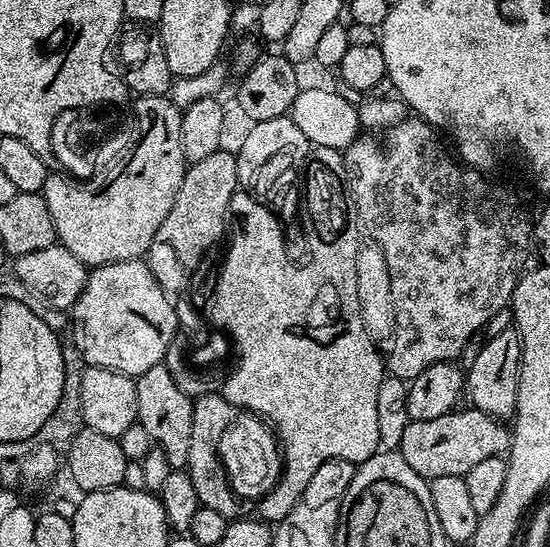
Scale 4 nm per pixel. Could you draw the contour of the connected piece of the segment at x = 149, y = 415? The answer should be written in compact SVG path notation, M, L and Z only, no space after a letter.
M163 364L142 372L135 379L138 392L138 412L136 417L150 432L153 443L164 453L164 458L172 468L187 467L190 456L190 420L192 419L193 399L189 398L178 384L174 384L174 376Z

